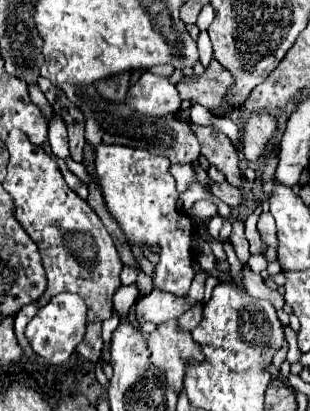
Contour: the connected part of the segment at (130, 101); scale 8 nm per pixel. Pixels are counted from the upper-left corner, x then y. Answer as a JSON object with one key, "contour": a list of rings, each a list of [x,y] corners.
{"contour":[[[144,72],[138,82],[130,84],[126,94],[126,106],[130,106],[130,110],[152,118],[176,114],[180,110],[180,102],[176,86],[172,86],[168,78],[152,72]]]}

